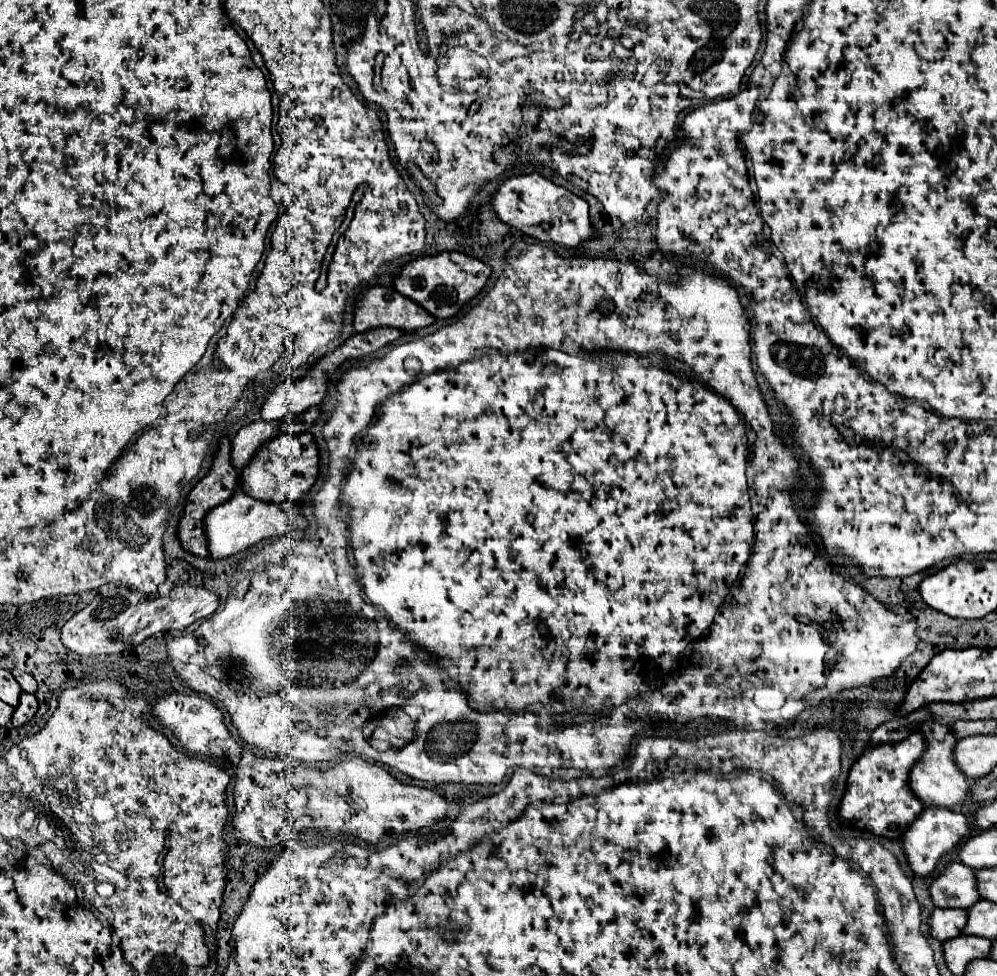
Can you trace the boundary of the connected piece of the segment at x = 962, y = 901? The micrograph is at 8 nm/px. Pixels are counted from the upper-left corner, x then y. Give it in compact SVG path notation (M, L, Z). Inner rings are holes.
M949 863L941 877L935 877L929 885L929 895L935 907L971 907L979 901L973 869L961 863Z

